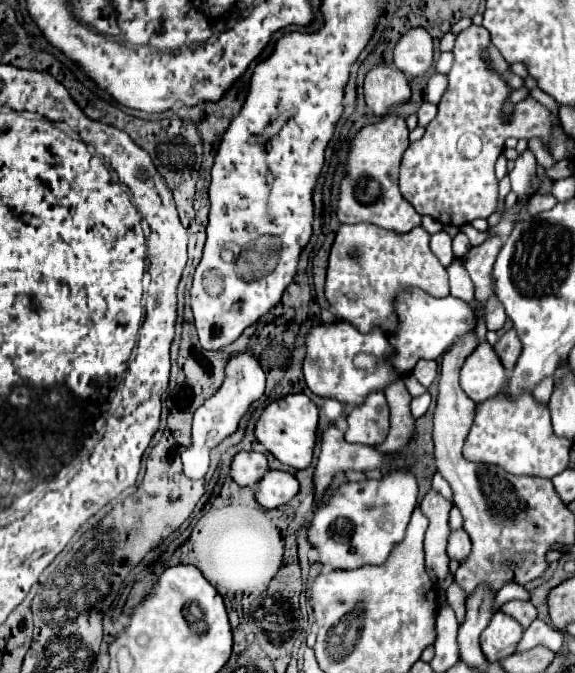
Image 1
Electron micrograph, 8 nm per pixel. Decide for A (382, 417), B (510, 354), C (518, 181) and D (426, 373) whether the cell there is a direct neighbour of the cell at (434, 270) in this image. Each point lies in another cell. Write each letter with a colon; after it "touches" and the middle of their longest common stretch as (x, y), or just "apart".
A: apart
B: apart
C: apart
D: apart

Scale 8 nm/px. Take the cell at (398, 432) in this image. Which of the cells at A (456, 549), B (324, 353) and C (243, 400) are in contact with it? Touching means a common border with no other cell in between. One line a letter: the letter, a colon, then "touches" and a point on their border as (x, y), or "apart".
A: apart
B: touches (390, 383)
C: apart

